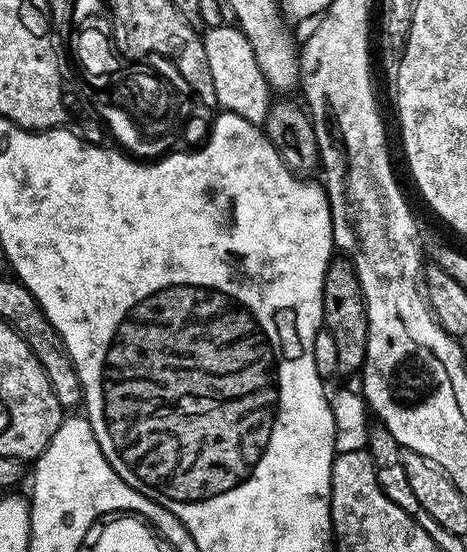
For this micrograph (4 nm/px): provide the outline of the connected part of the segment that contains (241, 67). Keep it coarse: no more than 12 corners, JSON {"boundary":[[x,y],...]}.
{"boundary":[[230,23],[201,39],[225,112],[262,127],[272,90]]}

